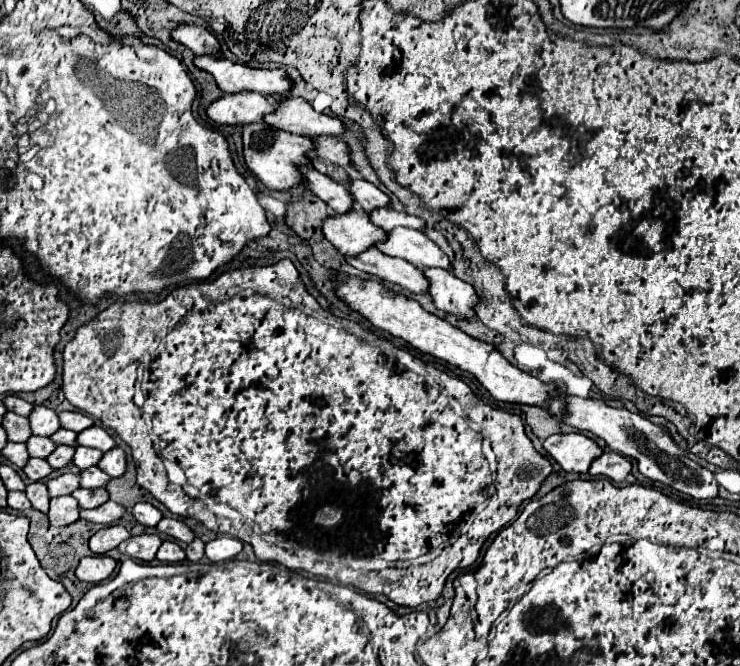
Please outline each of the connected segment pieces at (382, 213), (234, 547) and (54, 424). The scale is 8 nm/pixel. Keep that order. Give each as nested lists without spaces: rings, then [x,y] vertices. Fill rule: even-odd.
[[[376,208],[370,212],[370,218],[376,226],[380,226],[384,232],[394,230],[396,226],[406,226],[406,228],[424,228],[424,220],[418,216],[412,216],[408,212],[396,212],[392,208]]]
[[[232,536],[216,538],[216,540],[206,544],[206,558],[210,562],[230,560],[230,558],[234,558],[240,552],[242,552],[242,542],[238,538],[232,538]]]
[[[36,406],[34,412],[30,414],[30,426],[36,436],[52,436],[56,430],[60,430],[60,420],[58,412],[50,410],[46,406]]]

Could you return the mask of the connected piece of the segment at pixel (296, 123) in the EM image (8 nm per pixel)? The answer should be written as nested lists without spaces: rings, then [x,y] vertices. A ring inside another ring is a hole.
[[[284,98],[274,112],[264,116],[264,122],[300,136],[338,136],[344,130],[340,118],[316,112],[304,98]]]

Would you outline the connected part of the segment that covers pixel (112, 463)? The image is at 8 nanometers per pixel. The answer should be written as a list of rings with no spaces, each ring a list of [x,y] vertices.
[[[122,448],[110,450],[104,454],[104,458],[100,460],[100,470],[104,470],[108,476],[112,478],[120,478],[126,472],[126,454]]]

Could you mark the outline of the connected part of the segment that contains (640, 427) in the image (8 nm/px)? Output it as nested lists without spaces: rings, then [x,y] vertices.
[[[558,394],[550,400],[550,410],[556,418],[562,418],[564,424],[570,424],[578,430],[590,430],[598,438],[602,438],[610,450],[634,458],[638,462],[640,472],[656,482],[668,484],[676,488],[678,492],[684,492],[696,500],[714,500],[718,496],[718,480],[716,476],[700,466],[698,462],[690,460],[678,444],[672,440],[668,432],[664,432],[660,426],[652,424],[648,418],[634,414],[626,408],[610,408],[602,400],[592,398],[578,398],[570,394]]]

